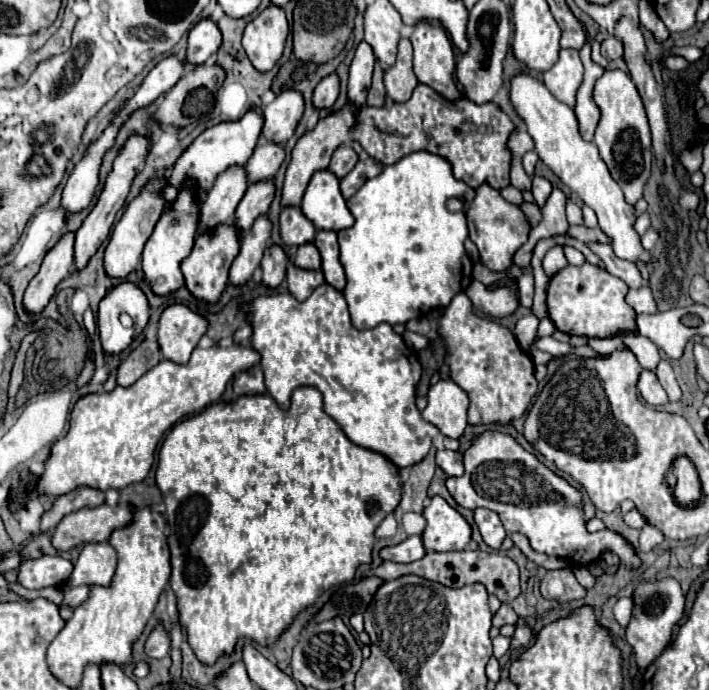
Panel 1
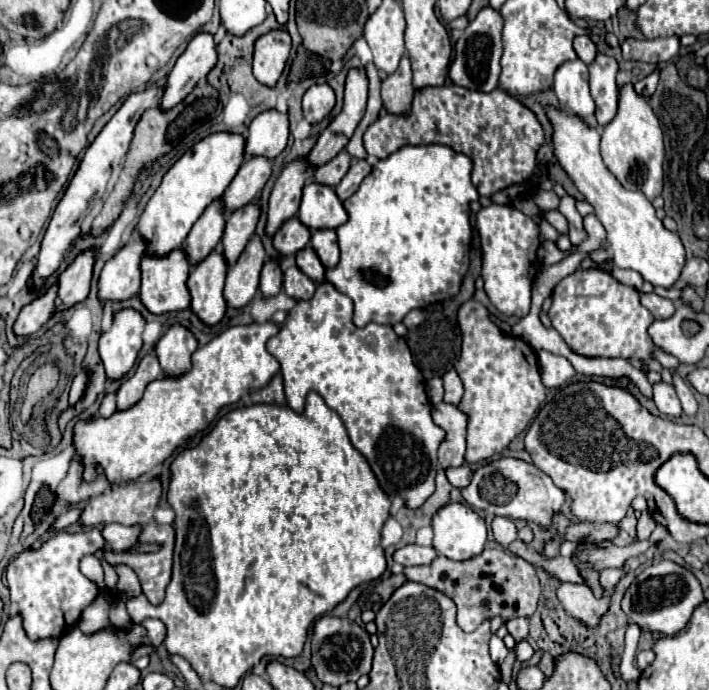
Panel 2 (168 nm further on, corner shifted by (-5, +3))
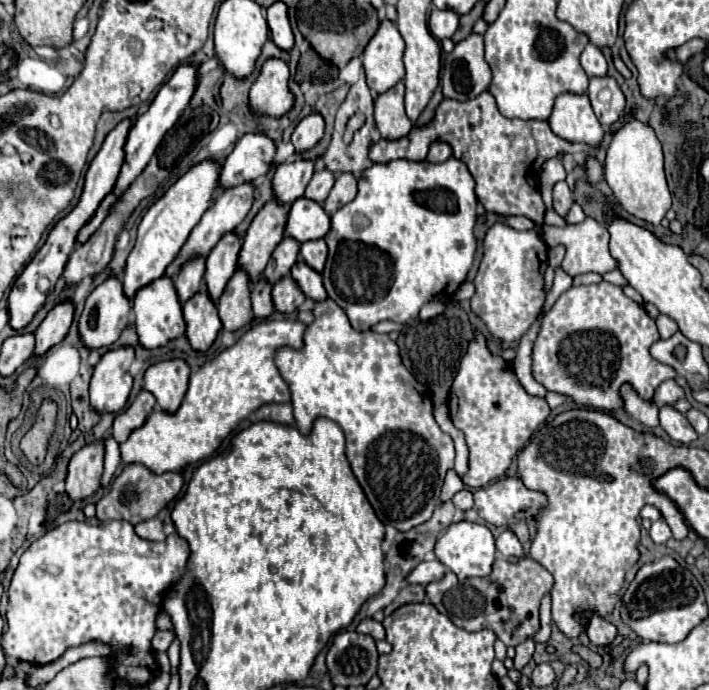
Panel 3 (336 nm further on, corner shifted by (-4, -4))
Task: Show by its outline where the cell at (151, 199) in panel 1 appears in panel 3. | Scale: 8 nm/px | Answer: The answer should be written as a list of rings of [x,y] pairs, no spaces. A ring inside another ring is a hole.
[[[118,278],[102,282],[86,300],[78,320],[78,334],[88,350],[98,350],[114,344],[126,328],[130,300],[122,292]]]

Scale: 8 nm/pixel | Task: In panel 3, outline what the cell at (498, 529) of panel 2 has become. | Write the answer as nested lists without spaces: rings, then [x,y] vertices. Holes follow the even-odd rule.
[[[504,530],[498,538],[496,538],[496,548],[500,552],[500,556],[510,558],[510,556],[524,556],[524,548],[520,544],[520,540],[516,538],[516,534],[512,530]]]

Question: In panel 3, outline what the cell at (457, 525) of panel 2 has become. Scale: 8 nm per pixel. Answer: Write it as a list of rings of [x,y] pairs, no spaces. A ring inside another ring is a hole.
[[[456,522],[450,524],[448,530],[438,538],[436,548],[434,548],[438,560],[450,568],[460,580],[466,578],[476,578],[476,576],[488,576],[492,572],[492,564],[496,558],[496,546],[494,546],[494,536],[484,524],[476,522]]]

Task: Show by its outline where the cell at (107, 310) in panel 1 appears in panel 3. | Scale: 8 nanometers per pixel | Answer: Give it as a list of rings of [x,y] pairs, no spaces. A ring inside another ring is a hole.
[[[128,346],[110,350],[100,358],[90,382],[90,406],[96,414],[122,412],[132,390],[132,376],[128,374],[132,360],[134,350]]]

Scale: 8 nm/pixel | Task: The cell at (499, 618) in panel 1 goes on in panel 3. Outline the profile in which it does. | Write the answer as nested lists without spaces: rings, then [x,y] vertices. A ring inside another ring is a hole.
[[[528,638],[528,640],[524,640],[522,644],[518,644],[518,646],[516,646],[514,668],[516,668],[516,670],[522,670],[522,668],[528,664],[528,660],[532,658],[532,654],[534,654],[534,640],[532,640],[532,638]]]

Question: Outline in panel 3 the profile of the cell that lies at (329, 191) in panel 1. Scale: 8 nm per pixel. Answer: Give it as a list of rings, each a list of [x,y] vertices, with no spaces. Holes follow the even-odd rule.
[[[298,198],[288,212],[286,232],[296,242],[308,242],[324,238],[330,230],[330,216],[324,212],[320,204],[308,198]]]

